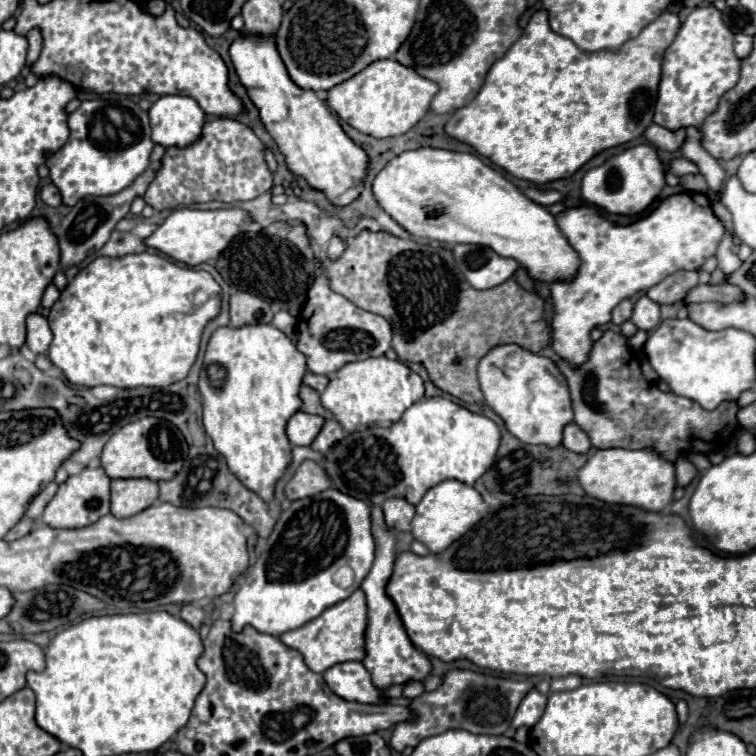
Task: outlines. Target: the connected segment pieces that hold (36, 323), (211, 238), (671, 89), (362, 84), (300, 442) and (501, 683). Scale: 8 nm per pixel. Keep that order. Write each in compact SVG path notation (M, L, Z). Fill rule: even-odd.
M30 314L26 320L26 346L34 354L46 354L52 342L52 332L48 320L40 314Z
M176 208L148 238L144 244L164 252L166 256L184 262L188 266L198 266L208 260L216 260L218 254L242 232L240 224L250 222L250 216L240 208L228 210L192 210L192 208Z
M712 4L690 12L662 60L662 82L654 112L656 124L670 130L700 126L716 110L720 96L734 88L740 78L740 60L732 50L732 42L734 34L726 26L722 12Z
M394 58L376 60L350 80L328 90L328 106L356 130L370 134L374 138L394 138L406 134L428 110L438 84L418 76L414 68L398 64Z
M298 410L290 418L286 432L288 432L288 438L294 446L310 446L312 440L322 430L322 424L324 424L322 416L314 416L314 414L306 414L306 412Z
M458 668L448 670L442 676L442 684L436 690L424 692L422 696L410 702L408 708L416 714L416 720L398 722L390 746L402 752L406 746L418 746L418 742L428 736L458 728L468 730L472 734L504 734L510 726L510 720L514 718L518 704L522 702L522 696L526 696L530 688L534 688L530 680L510 680Z

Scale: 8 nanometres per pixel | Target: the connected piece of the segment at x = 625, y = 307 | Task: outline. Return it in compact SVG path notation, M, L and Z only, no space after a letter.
M622 300L622 302L612 310L612 322L614 322L614 324L622 324L622 322L630 320L632 308L634 308L634 304L632 304L630 300Z

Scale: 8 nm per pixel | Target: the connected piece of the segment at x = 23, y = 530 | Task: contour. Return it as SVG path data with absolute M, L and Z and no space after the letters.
M22 518L6 536L4 536L4 540L6 542L10 542L10 540L18 540L18 538L22 538L24 534L28 534L30 532L30 528L32 528L32 520L30 518Z

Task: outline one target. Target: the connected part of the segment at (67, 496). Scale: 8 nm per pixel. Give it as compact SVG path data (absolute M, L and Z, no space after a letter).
M84 468L80 474L70 476L58 486L56 496L48 502L42 522L52 528L82 528L94 524L98 518L110 512L110 478L104 468Z

